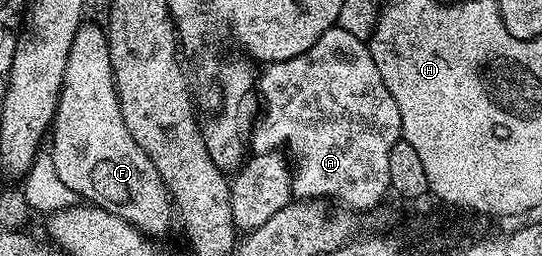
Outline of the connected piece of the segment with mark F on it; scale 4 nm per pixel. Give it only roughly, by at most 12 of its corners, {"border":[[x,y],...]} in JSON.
{"border":[[108,34],[70,39],[50,154],[77,198],[159,239],[172,194],[126,131]]}

